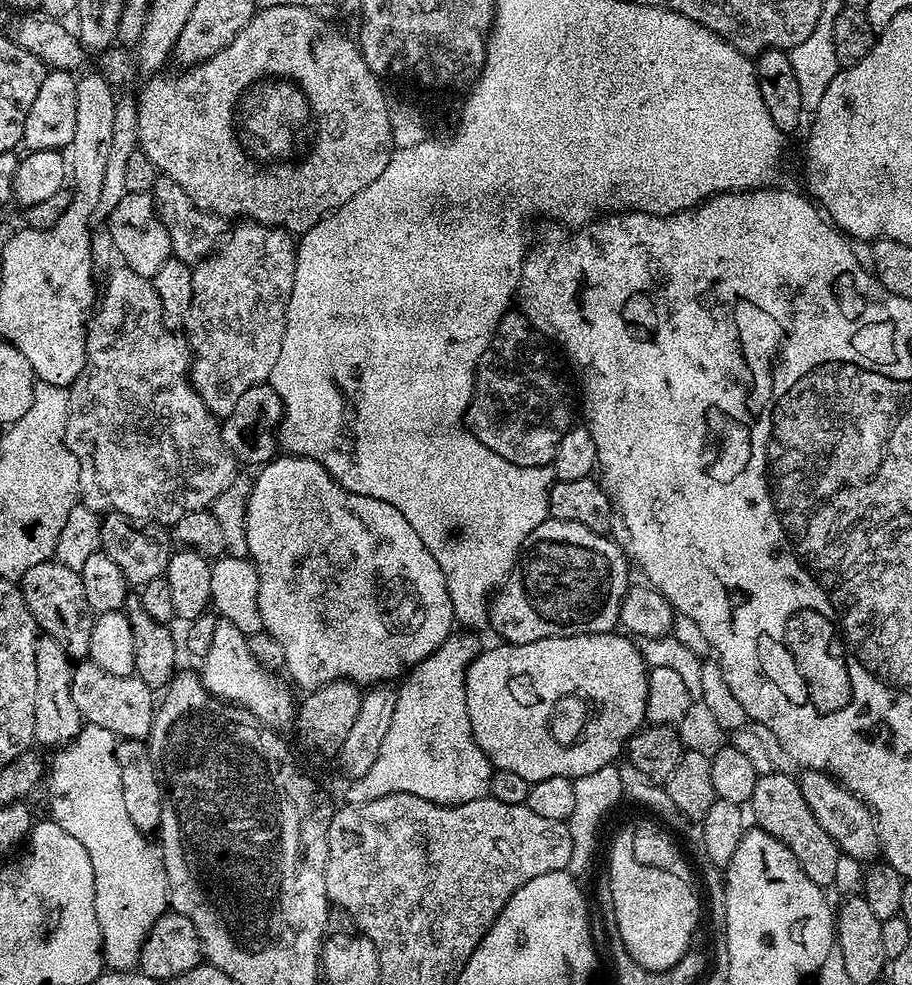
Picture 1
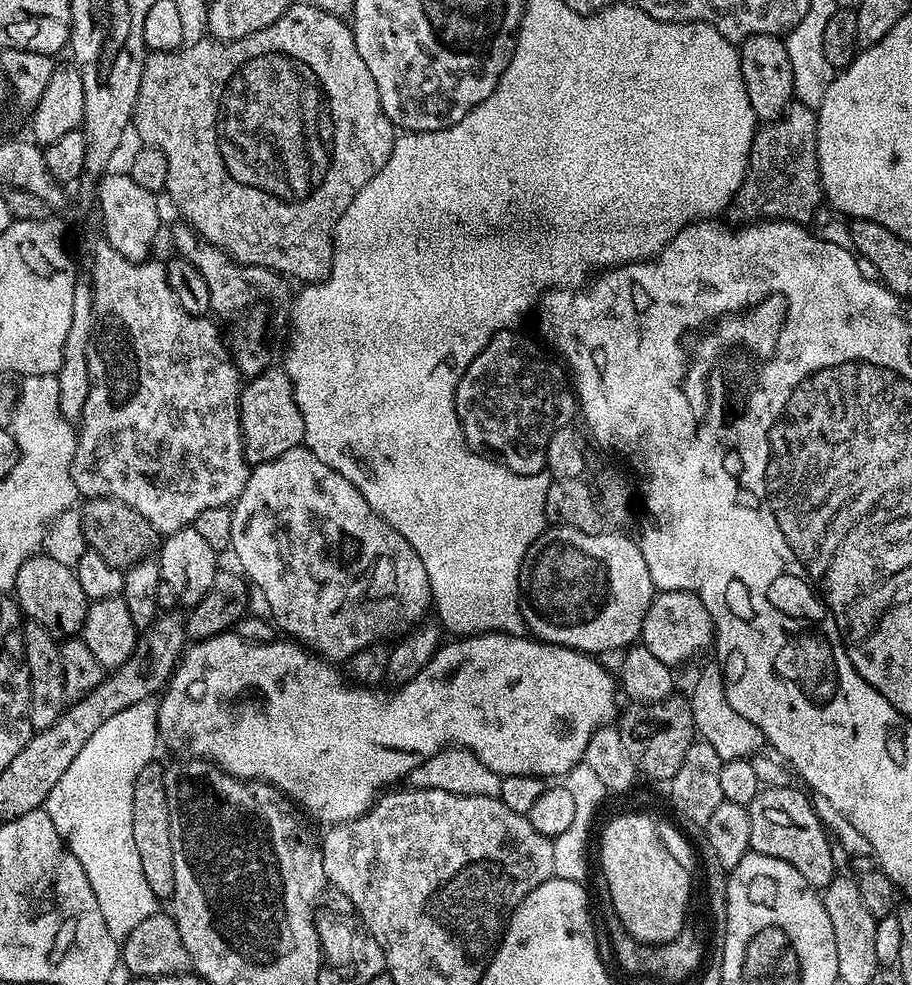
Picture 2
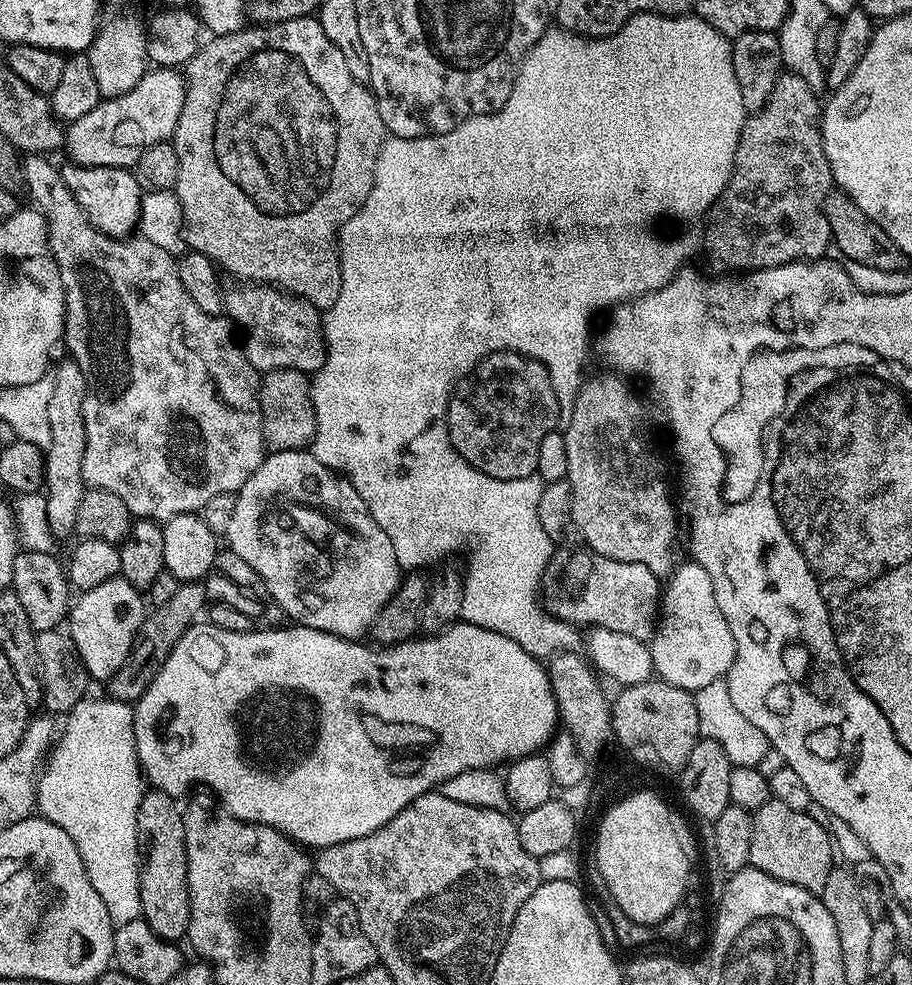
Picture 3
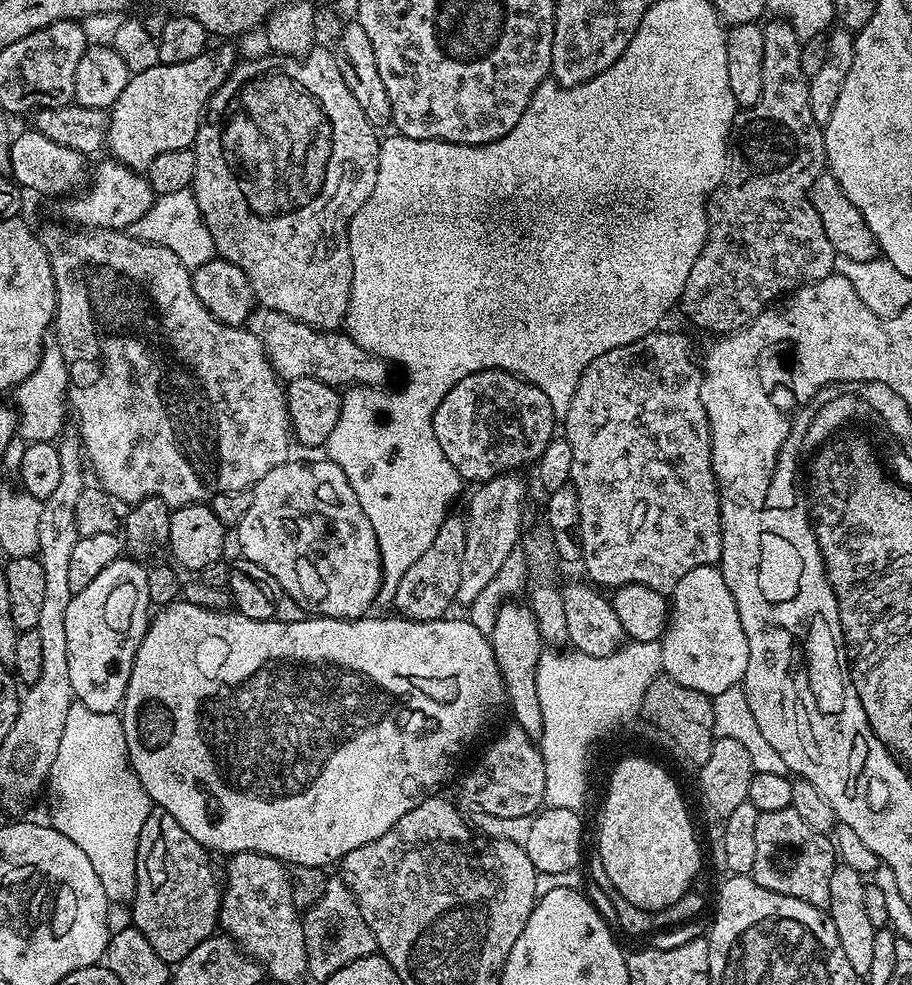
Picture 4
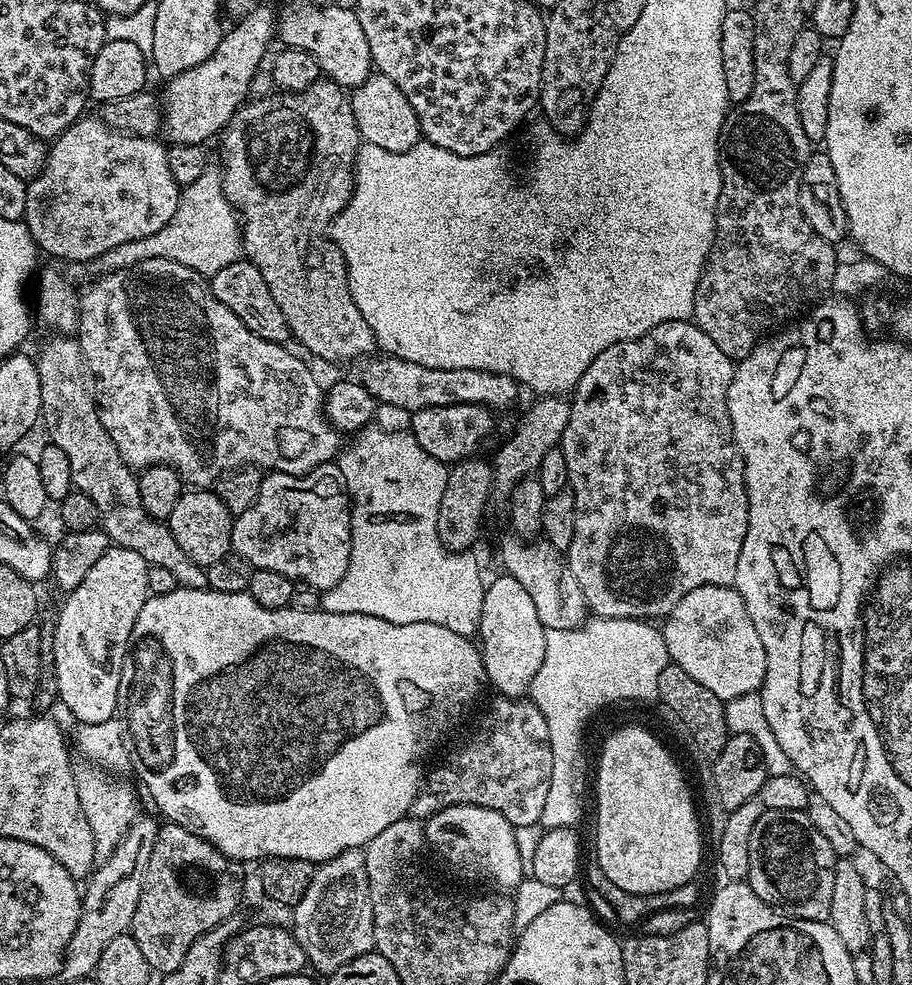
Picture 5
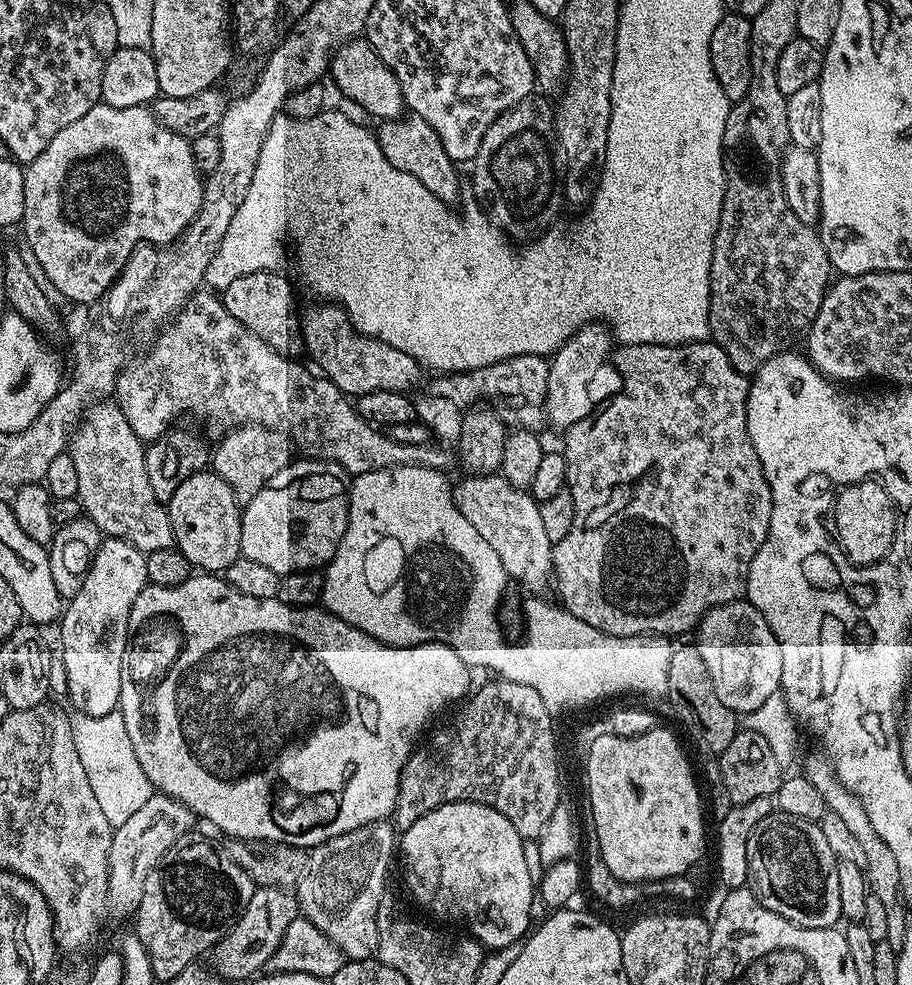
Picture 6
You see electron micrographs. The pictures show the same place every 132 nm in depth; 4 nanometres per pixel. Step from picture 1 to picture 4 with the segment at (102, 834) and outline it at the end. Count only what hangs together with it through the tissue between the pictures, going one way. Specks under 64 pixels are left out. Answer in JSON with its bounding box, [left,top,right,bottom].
[46,702,154,905]

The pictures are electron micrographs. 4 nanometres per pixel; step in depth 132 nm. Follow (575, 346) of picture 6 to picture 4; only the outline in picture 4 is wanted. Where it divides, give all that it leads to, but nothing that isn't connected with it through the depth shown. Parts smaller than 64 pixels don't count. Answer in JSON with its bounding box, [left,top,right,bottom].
[459,474,524,601]

